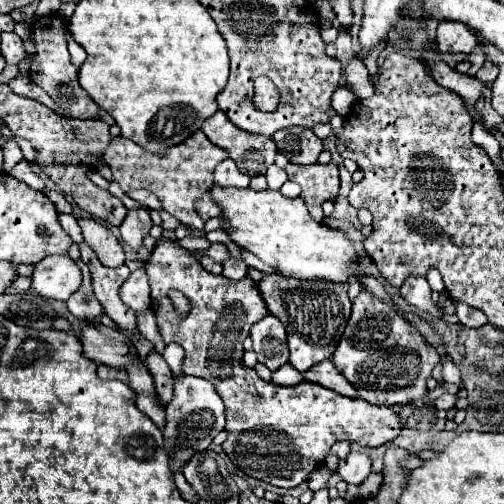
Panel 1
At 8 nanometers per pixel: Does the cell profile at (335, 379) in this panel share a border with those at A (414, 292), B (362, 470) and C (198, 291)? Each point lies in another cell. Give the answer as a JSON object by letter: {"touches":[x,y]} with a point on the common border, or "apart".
{"A":"apart","B":"apart","C":{"touches":[339,392]}}

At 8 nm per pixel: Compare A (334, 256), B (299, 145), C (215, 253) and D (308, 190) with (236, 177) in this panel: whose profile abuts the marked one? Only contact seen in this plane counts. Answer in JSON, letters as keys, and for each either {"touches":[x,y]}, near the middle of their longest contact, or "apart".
{"A":{"touches":[231,186]},"B":"apart","C":"apart","D":"apart"}

